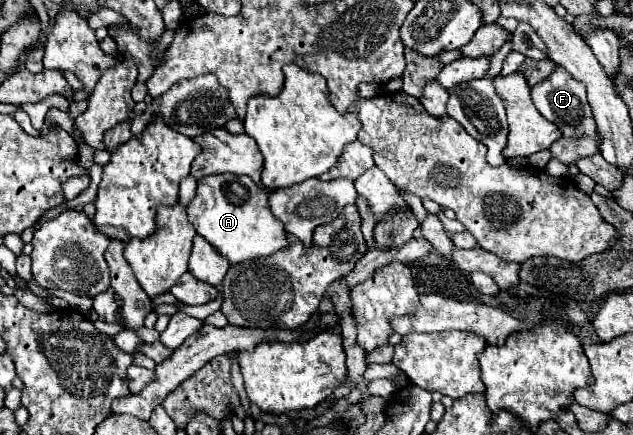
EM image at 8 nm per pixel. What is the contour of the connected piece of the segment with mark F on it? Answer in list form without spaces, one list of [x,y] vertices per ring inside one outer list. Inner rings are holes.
[[[557,65],[545,81],[537,83],[531,89],[531,99],[533,99],[533,105],[537,107],[537,111],[543,113],[551,123],[555,123],[565,137],[593,135],[597,129],[591,107],[585,97],[585,85],[581,85],[577,79],[573,79],[561,65]]]

